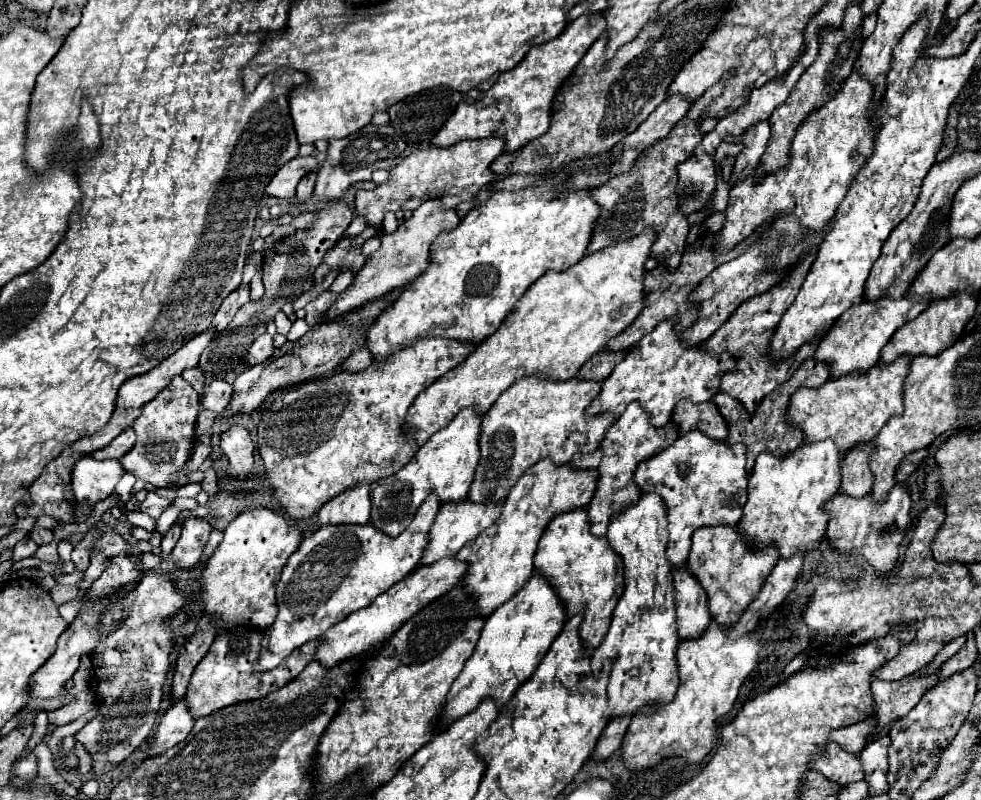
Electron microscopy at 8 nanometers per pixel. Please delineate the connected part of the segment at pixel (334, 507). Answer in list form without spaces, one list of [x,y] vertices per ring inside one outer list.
[[[357,484],[329,500],[317,512],[317,524],[367,524],[369,514],[369,484]]]

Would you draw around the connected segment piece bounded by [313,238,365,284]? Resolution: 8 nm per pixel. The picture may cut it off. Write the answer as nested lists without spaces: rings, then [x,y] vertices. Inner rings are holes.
[[[351,238],[341,240],[333,250],[329,250],[329,254],[323,260],[323,264],[317,268],[317,272],[313,276],[315,278],[313,284],[321,284],[331,266],[341,266],[341,268],[343,266],[351,266],[353,272],[357,272],[363,264],[365,264],[365,256],[361,254],[361,248],[353,248],[351,246]]]

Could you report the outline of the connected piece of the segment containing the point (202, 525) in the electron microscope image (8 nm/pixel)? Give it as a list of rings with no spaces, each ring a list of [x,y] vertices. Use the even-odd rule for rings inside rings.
[[[191,518],[183,524],[181,538],[171,552],[171,558],[177,570],[189,570],[197,564],[203,552],[203,546],[209,540],[209,532],[211,532],[211,526],[201,518]]]

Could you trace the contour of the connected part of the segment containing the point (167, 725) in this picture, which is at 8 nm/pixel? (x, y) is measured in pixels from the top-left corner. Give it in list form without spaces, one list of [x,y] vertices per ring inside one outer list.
[[[179,700],[175,702],[167,712],[165,716],[161,718],[161,724],[155,732],[155,740],[153,744],[149,746],[145,758],[153,758],[153,756],[159,756],[163,752],[167,752],[169,748],[173,748],[175,744],[179,744],[181,740],[187,738],[187,734],[191,732],[193,728],[193,716],[189,714],[189,708],[185,706],[185,700]]]

